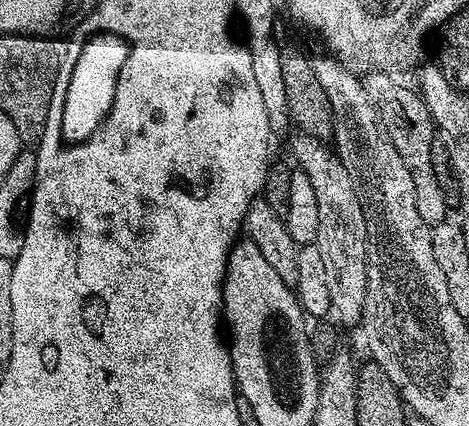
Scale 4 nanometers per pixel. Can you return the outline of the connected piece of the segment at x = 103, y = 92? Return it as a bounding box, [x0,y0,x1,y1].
[60,33,128,144]

